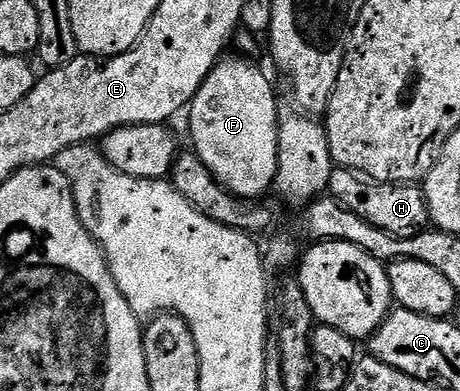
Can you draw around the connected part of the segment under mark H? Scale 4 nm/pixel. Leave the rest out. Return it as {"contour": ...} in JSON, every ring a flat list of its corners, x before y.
{"contour":[[332,167,327,183,329,194,345,210,353,210,357,218,365,218,369,226,385,230,397,238,413,238,428,231,431,224,431,211,427,205,426,191,418,183,380,184,378,180,369,180,352,168]]}

